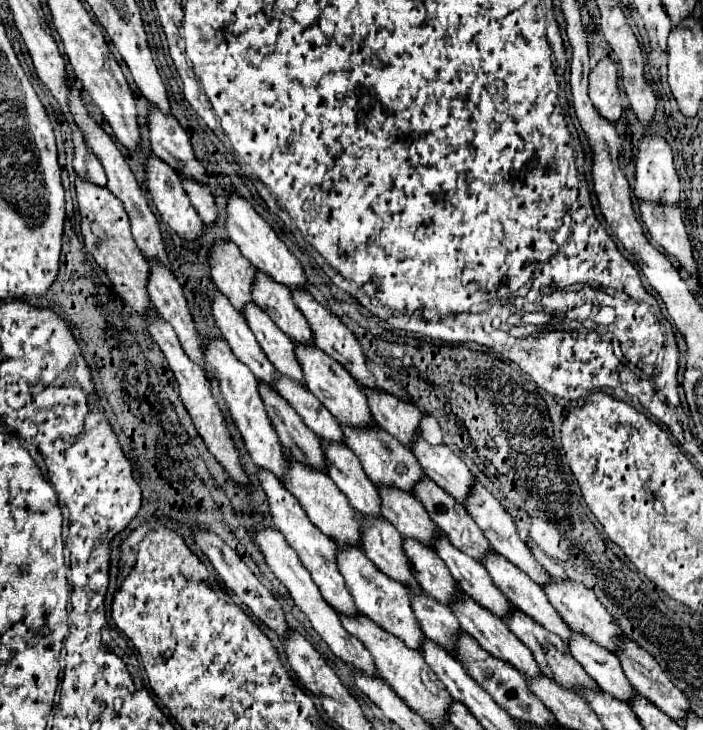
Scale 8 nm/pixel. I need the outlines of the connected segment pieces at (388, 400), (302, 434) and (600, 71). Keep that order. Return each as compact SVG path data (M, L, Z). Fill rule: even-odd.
M361 387L361 391L369 401L369 409L377 425L409 447L409 439L413 439L413 435L419 431L421 411L411 401L405 401L383 389Z
M259 381L259 395L265 403L265 411L283 443L283 447L297 459L315 469L325 471L325 457L319 437L299 419L295 409L269 385Z
M609 57L601 59L589 75L589 97L593 105L609 121L617 121L623 113L623 99L619 93L619 69Z

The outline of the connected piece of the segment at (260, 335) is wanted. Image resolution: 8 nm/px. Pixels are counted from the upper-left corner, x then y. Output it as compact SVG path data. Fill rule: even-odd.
M245 303L243 315L249 329L257 337L261 349L265 351L267 359L275 365L275 369L291 379L303 381L291 339L269 319L269 315L265 315L265 311L261 311L261 307L257 307L257 303Z

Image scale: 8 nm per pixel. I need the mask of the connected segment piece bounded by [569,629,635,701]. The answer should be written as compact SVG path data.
M569 629L569 633L571 633L569 635L571 655L585 667L585 671L589 671L595 683L603 691L607 691L609 695L621 701L633 699L635 691L627 681L627 677L623 675L623 669L617 657L611 651L607 651L603 645L589 639L587 635L579 635L579 631L573 631L573 629Z

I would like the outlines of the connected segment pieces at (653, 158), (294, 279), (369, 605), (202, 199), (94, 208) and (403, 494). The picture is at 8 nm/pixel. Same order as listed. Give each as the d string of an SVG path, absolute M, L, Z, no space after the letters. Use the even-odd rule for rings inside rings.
M647 135L637 153L635 195L647 203L677 207L681 201L681 181L673 165L671 147L659 135Z
M231 191L227 195L227 221L225 221L225 229L227 229L229 239L233 243L237 243L241 253L257 269L269 273L275 281L279 281L283 285L291 285L291 287L303 287L305 285L305 275L303 275L301 263L289 253L285 243L275 235L271 225L253 209L253 205L245 197L237 195L235 191Z
M337 545L337 567L339 567L339 573L345 579L345 585L347 585L349 593L355 599L355 605L357 605L359 613L367 615L379 627L383 627L391 635L399 637L407 647L411 647L411 649L421 647L423 631L421 631L421 627L419 627L419 623L417 623L417 619L411 611L409 595L407 595L407 591L401 583L397 583L395 579L391 579L383 571L379 571L371 563L371 559L363 553L363 549L355 547L355 545L349 545L349 547L339 547Z
M181 177L181 183L183 183L187 197L191 199L191 205L195 207L195 211L203 219L203 223L211 225L217 217L217 209L215 209L215 201L213 201L213 195L209 193L209 189L191 177L185 177L185 179Z
M77 177L75 181L75 189L77 189L77 203L79 203L79 213L81 213L81 233L83 233L87 253L107 273L107 277L113 283L115 293L127 305L131 305L139 315L143 315L143 311L151 305L147 289L145 289L149 265L131 237L129 217L125 215L123 203L107 187L89 183L81 177Z
M377 487L381 499L381 515L391 521L403 537L415 537L429 545L437 525L429 519L425 507L409 493L397 487Z

